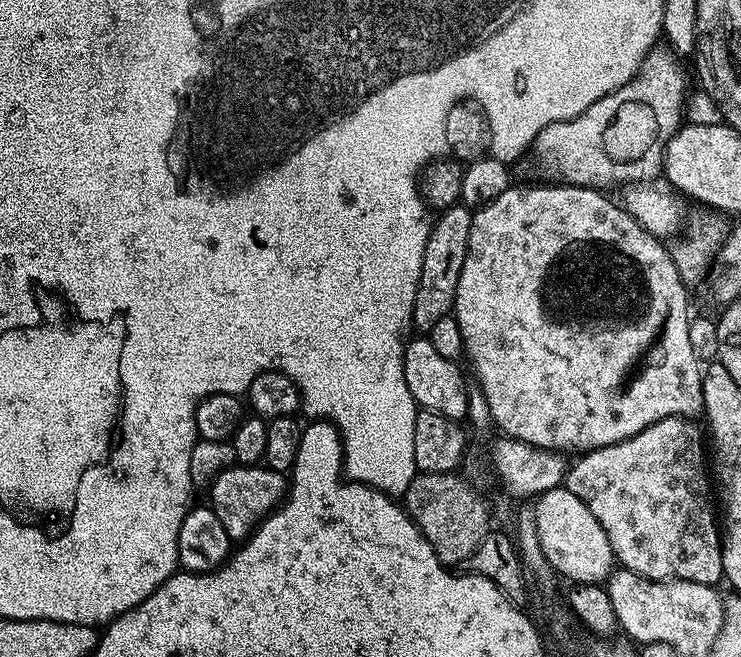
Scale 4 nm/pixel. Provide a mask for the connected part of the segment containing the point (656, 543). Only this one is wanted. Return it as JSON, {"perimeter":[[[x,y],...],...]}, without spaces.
{"perimeter":[[[683,416],[662,418],[628,440],[605,448],[593,448],[569,467],[566,487],[570,494],[586,502],[590,514],[594,514],[602,530],[606,530],[606,538],[610,538],[612,555],[619,567],[628,568],[647,580],[685,580],[716,586],[724,574],[722,532],[718,527],[717,509],[716,512],[712,509],[706,444],[700,441],[700,432],[692,424],[695,423]]]}

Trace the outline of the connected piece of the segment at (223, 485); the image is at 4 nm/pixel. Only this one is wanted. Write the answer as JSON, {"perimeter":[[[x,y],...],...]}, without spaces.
{"perimeter":[[[233,466],[212,479],[210,491],[210,506],[218,514],[218,522],[226,526],[229,540],[240,542],[251,536],[253,528],[285,499],[286,476],[266,466]]]}

